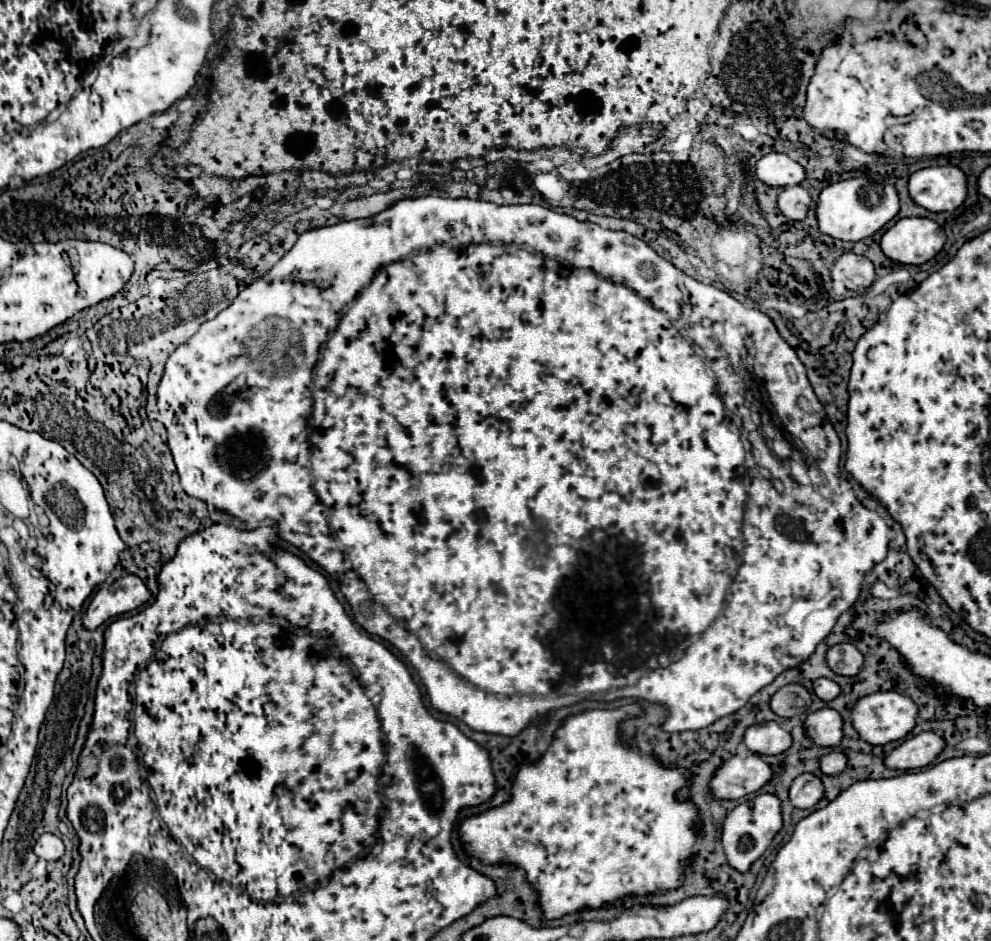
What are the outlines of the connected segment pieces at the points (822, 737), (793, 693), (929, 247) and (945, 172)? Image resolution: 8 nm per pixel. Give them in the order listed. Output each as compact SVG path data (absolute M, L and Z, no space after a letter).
M830 707L818 709L808 715L804 731L816 745L836 747L842 739L842 717Z
M784 685L770 699L770 709L784 719L800 717L812 705L812 695L802 685Z
M906 217L882 235L882 251L888 259L904 265L922 265L930 261L942 247L946 235L938 223L930 219Z
M954 165L926 167L910 175L908 179L910 199L932 211L954 211L966 199L966 175Z

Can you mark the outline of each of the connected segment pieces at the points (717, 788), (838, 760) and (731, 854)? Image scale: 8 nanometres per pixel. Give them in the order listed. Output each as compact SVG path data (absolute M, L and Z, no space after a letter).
M734 755L714 771L708 791L714 801L740 799L756 793L770 777L772 769L758 755Z
M832 751L824 757L820 757L820 771L824 775L838 775L846 767L846 755L840 751Z
M762 793L762 795L756 795L752 801L748 801L748 805L742 803L734 807L726 815L726 821L722 827L722 847L724 847L728 865L740 873L746 873L750 865L766 851L766 847L780 831L780 827L782 827L782 815L780 815L780 799L776 795Z

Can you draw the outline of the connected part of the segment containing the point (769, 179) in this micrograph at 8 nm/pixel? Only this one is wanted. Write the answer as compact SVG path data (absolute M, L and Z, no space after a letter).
M768 153L756 161L756 177L768 187L792 187L804 179L804 169L782 153Z

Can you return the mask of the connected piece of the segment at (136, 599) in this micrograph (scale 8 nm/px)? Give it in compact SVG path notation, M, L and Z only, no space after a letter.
M136 575L116 579L112 585L100 587L100 591L92 597L82 617L82 625L88 631L94 631L108 619L134 611L136 607L146 603L148 597L150 597L150 591Z

